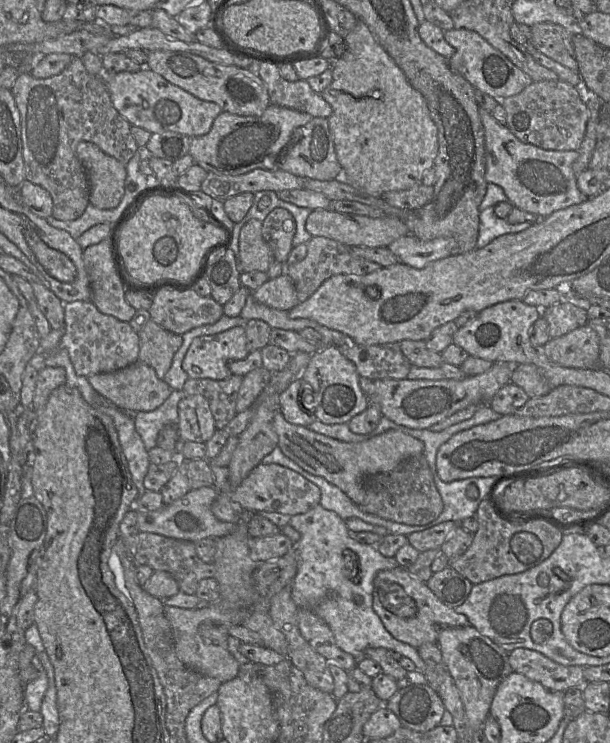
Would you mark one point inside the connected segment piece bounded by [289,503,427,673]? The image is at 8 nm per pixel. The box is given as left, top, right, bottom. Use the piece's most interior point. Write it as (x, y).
(332, 567)

